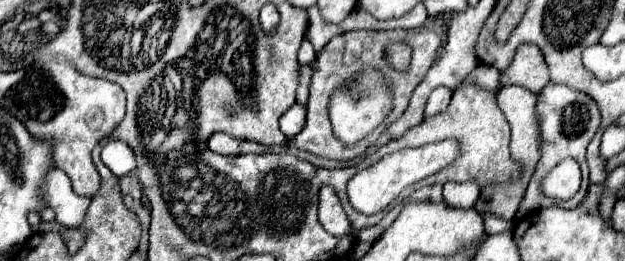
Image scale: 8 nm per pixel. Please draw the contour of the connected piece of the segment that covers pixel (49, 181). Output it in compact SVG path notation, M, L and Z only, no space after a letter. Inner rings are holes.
M50 168L44 178L46 204L56 212L56 222L62 226L78 226L90 204L90 198L74 194L70 178L60 168Z

